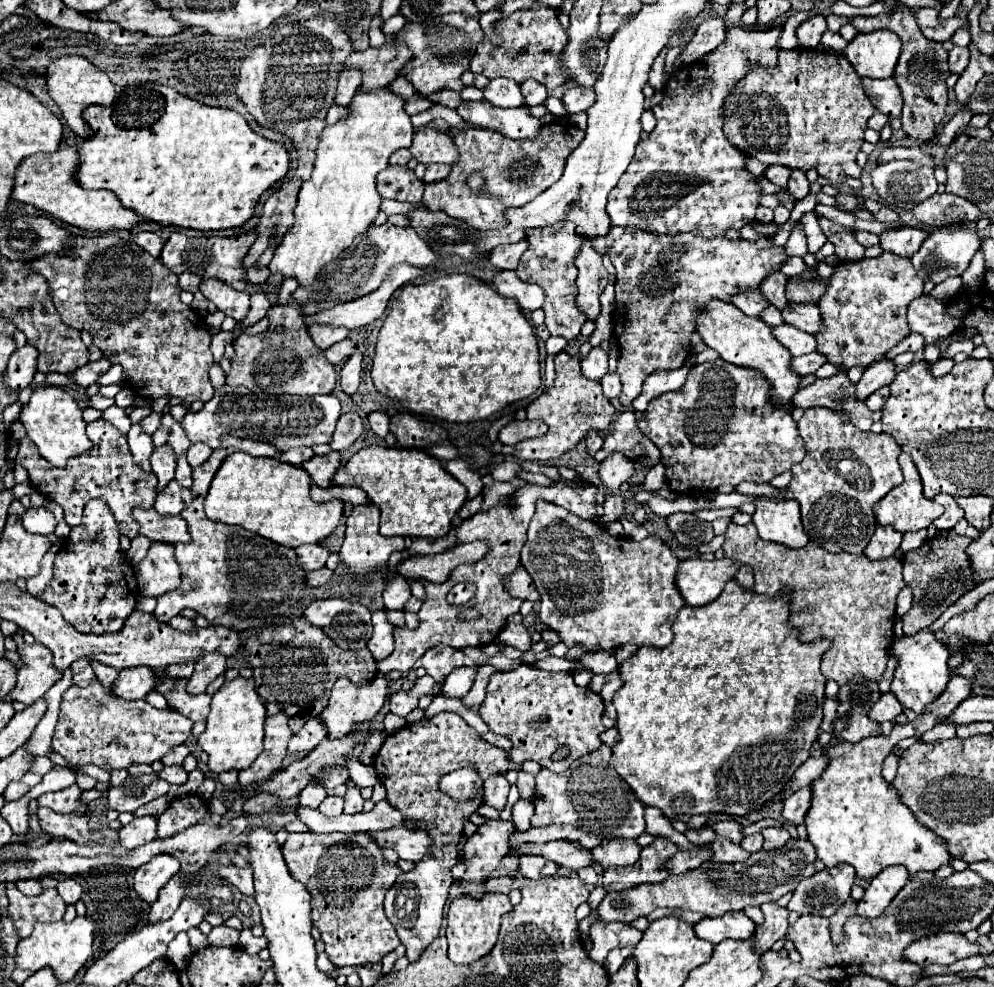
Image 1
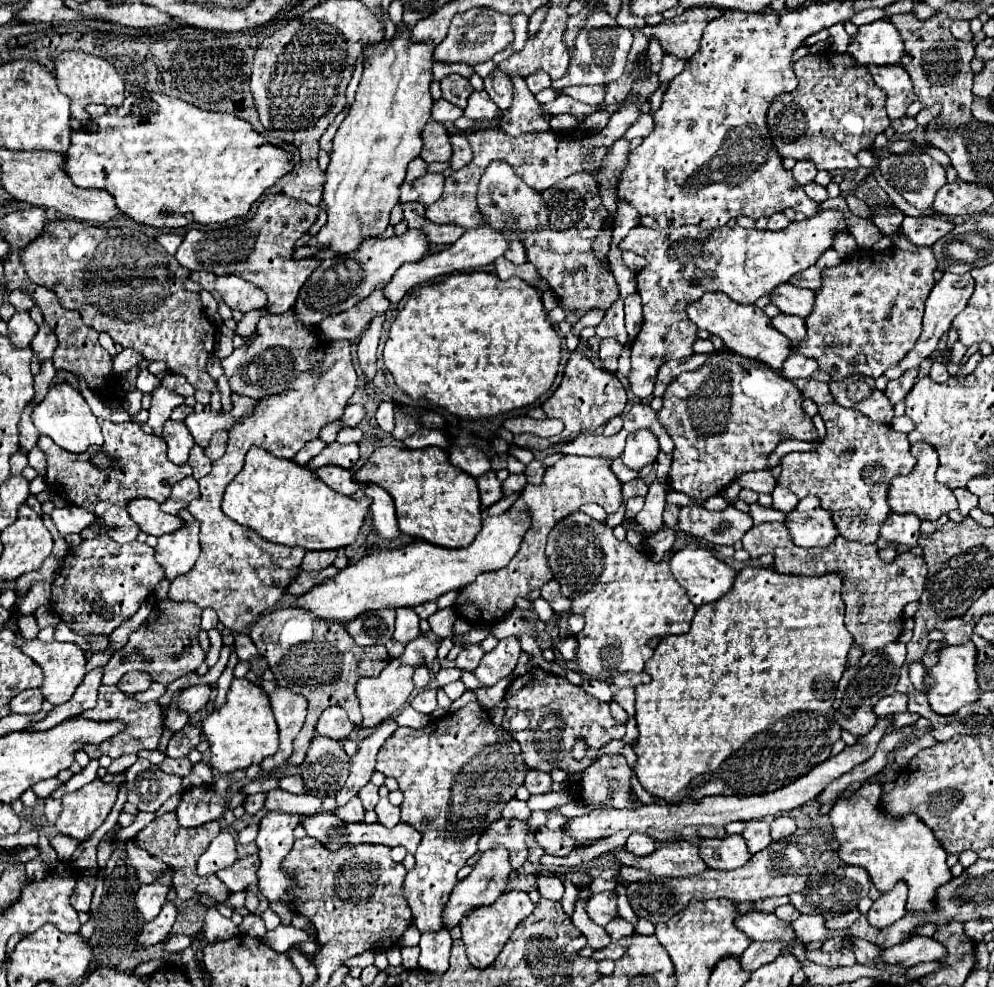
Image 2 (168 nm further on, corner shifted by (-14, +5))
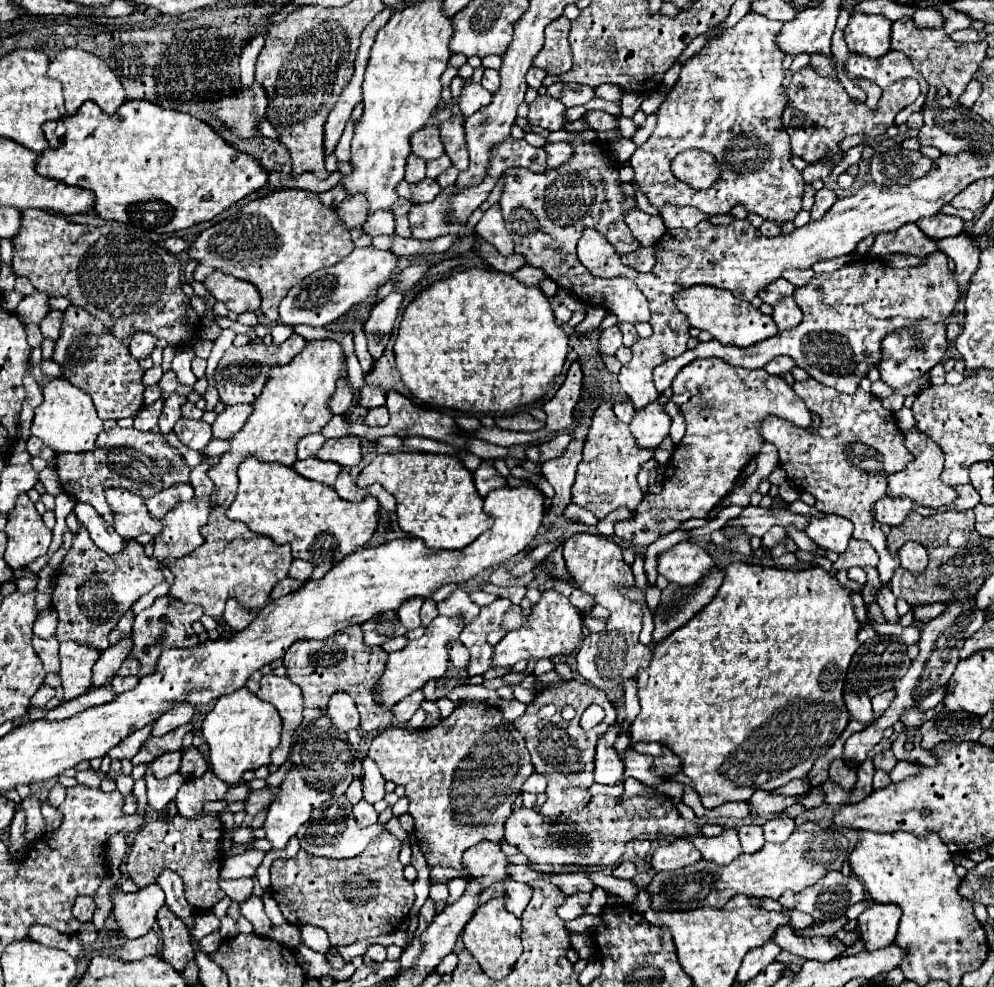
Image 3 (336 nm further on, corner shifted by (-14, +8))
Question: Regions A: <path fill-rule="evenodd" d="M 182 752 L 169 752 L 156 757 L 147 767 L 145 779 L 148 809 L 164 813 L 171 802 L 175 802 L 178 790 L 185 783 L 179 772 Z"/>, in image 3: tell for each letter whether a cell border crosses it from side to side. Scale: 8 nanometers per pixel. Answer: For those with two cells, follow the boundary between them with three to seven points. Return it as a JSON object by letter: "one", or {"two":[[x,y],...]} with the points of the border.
{"A":{"two":[[147,771],[157,779],[178,772]]}}

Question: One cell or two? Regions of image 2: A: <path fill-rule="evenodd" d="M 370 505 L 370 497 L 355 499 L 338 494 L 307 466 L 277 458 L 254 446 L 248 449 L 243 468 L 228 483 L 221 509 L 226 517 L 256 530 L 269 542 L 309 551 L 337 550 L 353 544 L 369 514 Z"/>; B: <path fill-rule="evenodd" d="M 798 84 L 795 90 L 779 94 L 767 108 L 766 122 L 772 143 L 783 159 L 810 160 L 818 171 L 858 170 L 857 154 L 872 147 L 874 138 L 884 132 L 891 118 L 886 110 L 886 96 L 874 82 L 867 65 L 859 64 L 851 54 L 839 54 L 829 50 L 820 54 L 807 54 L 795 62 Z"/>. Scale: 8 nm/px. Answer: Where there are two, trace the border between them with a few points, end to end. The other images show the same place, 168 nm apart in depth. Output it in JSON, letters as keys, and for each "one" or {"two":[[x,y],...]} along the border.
{"A":"one","B":"one"}

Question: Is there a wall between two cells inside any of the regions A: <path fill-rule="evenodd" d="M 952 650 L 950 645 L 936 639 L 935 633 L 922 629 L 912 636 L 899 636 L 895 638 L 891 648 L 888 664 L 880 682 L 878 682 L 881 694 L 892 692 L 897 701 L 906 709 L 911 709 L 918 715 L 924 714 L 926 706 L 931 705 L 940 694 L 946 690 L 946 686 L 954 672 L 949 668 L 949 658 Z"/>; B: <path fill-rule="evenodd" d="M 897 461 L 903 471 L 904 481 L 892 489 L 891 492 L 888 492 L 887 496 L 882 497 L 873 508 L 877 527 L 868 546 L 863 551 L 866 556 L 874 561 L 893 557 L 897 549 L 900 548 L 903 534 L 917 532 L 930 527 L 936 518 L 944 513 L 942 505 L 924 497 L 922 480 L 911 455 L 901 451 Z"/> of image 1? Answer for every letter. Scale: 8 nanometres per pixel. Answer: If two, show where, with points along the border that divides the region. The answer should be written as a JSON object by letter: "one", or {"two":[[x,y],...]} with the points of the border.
{"A":{"two":[[890,655],[896,660],[890,683],[891,691]]},"B":{"two":[[877,524],[890,525],[902,534]]}}

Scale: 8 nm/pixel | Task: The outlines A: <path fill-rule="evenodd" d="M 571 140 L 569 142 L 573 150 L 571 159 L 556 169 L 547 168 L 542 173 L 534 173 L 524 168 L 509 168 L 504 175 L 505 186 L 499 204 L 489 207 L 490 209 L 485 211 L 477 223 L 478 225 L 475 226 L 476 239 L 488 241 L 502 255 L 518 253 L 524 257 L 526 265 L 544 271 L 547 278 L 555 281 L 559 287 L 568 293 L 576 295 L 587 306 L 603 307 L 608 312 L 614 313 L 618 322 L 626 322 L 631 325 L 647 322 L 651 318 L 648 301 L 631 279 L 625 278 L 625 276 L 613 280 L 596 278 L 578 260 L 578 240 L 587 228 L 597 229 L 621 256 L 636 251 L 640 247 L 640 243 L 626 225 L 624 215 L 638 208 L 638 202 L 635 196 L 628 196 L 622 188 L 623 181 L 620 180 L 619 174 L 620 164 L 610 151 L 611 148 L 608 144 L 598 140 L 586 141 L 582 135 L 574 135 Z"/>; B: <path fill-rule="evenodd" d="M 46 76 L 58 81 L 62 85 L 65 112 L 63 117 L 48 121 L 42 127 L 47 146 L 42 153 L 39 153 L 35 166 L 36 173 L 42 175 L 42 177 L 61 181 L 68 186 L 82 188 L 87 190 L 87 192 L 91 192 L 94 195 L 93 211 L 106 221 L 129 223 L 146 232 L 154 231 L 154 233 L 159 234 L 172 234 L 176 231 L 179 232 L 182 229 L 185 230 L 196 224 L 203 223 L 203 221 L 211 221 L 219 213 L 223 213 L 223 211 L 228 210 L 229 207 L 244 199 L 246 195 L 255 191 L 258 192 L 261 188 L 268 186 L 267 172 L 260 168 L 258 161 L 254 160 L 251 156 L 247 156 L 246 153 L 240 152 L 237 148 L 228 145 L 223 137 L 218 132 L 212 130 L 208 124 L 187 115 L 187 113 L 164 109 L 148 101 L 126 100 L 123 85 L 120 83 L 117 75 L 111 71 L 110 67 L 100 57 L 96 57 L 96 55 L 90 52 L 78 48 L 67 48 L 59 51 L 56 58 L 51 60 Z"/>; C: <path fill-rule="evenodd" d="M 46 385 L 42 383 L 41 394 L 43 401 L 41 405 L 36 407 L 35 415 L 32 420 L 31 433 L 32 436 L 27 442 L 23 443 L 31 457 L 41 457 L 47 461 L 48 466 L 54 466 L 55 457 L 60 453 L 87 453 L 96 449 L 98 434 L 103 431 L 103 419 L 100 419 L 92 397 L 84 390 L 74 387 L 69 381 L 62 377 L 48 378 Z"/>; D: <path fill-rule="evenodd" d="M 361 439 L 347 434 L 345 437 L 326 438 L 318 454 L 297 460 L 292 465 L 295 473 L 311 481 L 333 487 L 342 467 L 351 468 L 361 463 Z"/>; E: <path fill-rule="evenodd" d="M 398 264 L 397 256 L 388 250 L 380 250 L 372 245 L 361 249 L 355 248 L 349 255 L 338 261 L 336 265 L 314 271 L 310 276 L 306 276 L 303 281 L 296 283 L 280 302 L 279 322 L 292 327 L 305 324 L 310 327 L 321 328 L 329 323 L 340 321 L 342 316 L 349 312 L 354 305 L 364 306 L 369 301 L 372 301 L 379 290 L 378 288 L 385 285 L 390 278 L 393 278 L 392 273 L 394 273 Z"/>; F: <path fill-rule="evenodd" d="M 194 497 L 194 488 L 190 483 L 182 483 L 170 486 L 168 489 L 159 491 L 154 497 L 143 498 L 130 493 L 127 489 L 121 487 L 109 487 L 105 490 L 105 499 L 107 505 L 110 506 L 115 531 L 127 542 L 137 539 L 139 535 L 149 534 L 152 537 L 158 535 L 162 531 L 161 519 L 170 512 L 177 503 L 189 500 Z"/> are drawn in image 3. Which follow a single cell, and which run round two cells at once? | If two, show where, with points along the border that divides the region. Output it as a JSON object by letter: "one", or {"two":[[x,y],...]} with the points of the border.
{"A":{"two":[[499,203],[504,225],[511,237],[514,251]]},"B":{"two":[[127,100],[111,115],[103,112],[91,100],[86,100],[74,114],[64,114]]},"C":{"two":[[32,436],[35,435],[41,438],[56,454]]},"D":{"two":[[315,456],[324,461],[337,463],[341,467]]},"E":"one","F":{"two":[[143,498],[146,510],[155,519],[160,520]]}}

